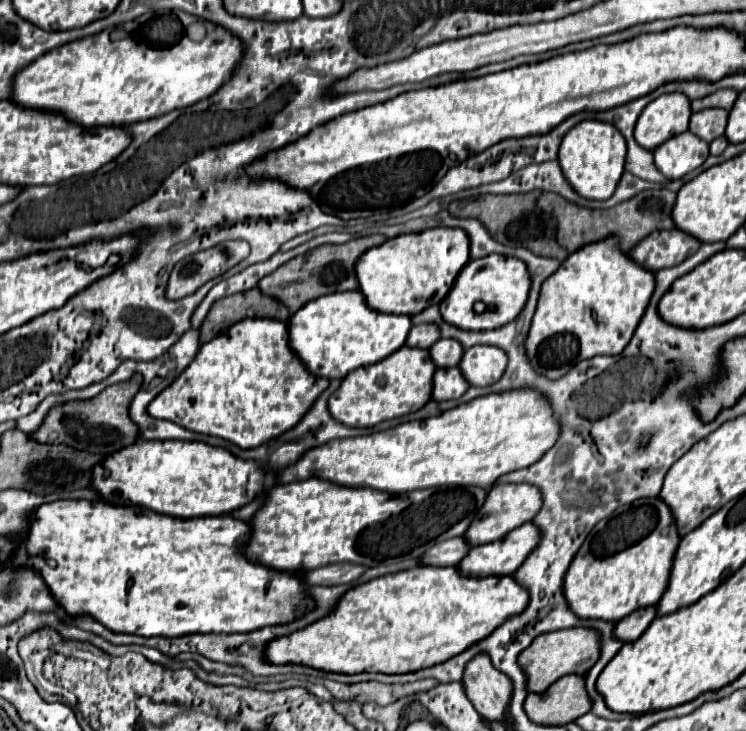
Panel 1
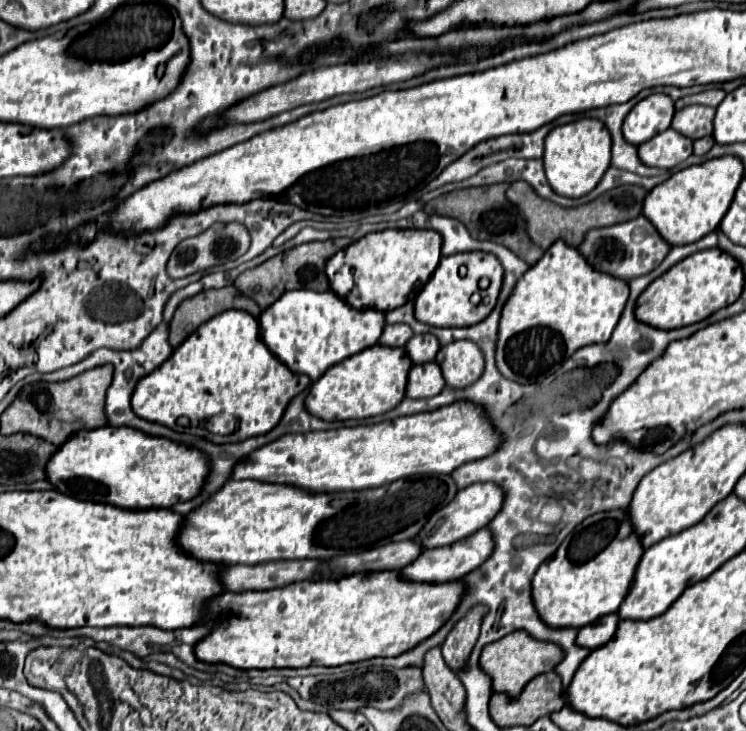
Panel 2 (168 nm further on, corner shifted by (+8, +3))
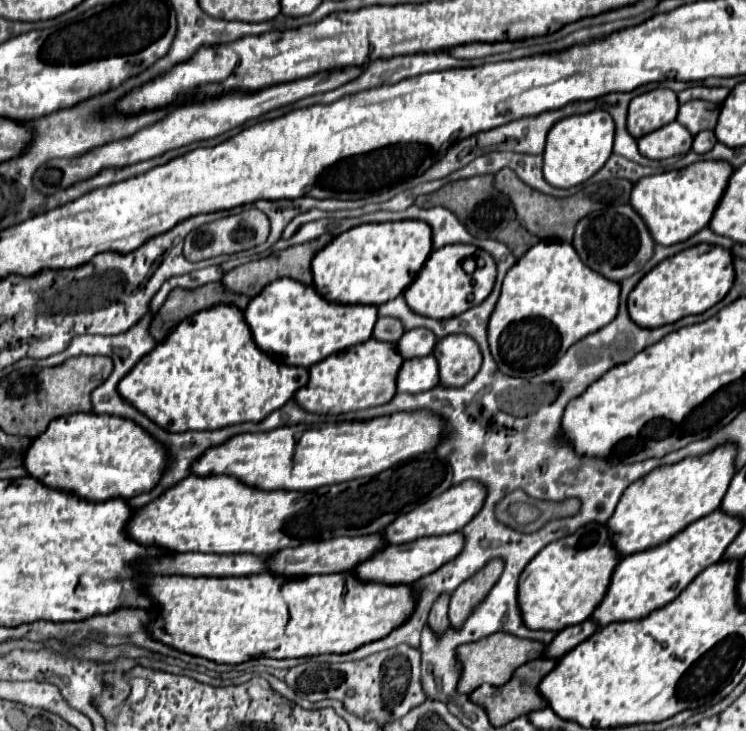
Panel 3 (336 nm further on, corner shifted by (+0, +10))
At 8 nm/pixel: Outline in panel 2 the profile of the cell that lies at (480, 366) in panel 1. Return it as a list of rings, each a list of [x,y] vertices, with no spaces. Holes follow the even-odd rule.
[[[456,340],[440,348],[434,362],[440,366],[446,386],[466,388],[484,372],[484,356],[472,340]]]

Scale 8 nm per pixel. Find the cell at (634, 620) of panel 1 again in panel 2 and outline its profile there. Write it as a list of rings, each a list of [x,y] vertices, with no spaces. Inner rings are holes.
[[[610,614],[610,616],[604,616],[584,628],[578,630],[578,646],[582,648],[598,648],[600,644],[606,644],[606,640],[610,640],[612,632],[616,632],[616,624],[618,624],[618,616],[616,614]]]

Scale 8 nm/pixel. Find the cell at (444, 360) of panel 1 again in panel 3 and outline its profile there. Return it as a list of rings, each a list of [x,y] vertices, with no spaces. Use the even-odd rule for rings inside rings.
[[[428,329],[406,331],[404,337],[398,341],[398,349],[400,349],[400,355],[404,359],[432,355],[434,347],[436,347],[436,335]]]

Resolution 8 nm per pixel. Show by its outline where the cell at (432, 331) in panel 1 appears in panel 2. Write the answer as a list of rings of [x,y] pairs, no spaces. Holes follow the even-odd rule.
[[[386,324],[378,344],[382,344],[382,346],[404,346],[412,338],[412,334],[414,332],[412,332],[412,328],[408,328],[408,324]]]

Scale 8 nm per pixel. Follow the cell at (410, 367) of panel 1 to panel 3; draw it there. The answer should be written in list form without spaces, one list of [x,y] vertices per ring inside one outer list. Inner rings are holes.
[[[368,339],[364,345],[346,349],[344,353],[334,353],[326,361],[310,367],[310,381],[294,395],[294,399],[302,409],[320,415],[340,415],[378,407],[388,403],[396,395],[396,377],[402,363],[404,357],[400,357],[396,345]]]

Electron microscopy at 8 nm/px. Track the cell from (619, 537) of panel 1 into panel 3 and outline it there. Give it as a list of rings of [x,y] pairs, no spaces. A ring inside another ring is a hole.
[[[588,523],[580,527],[576,533],[566,535],[550,545],[546,545],[522,571],[518,581],[518,603],[522,609],[522,619],[530,629],[546,629],[560,631],[570,625],[578,625],[592,617],[592,609],[600,605],[604,593],[608,591],[608,581],[612,581],[612,569],[622,561],[622,555],[616,551],[612,533],[606,523]]]

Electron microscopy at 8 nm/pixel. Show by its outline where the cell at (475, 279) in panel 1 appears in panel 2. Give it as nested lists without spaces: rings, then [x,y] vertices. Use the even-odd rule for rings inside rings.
[[[462,252],[456,256],[444,256],[430,276],[428,284],[416,294],[414,298],[414,316],[416,320],[428,324],[428,326],[468,326],[478,324],[488,316],[488,312],[494,308],[502,284],[504,270],[500,268],[500,262],[496,256],[488,256],[488,252]],[[488,278],[490,284],[486,290],[478,286],[478,280]]]

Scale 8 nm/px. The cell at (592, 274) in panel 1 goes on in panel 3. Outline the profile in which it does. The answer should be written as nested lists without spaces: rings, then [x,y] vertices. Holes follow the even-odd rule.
[[[540,239],[506,273],[502,295],[488,323],[488,343],[498,369],[514,377],[534,377],[550,369],[576,341],[614,321],[620,285],[592,273],[570,243]]]

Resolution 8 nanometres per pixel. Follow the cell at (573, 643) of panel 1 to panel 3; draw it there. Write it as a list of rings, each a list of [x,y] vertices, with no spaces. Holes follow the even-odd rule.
[[[494,633],[488,635],[476,643],[466,643],[458,647],[458,657],[464,665],[464,673],[462,679],[458,683],[458,691],[460,693],[472,693],[474,689],[478,689],[484,683],[490,683],[494,687],[498,685],[506,685],[508,677],[512,677],[512,673],[524,665],[524,661],[532,661],[532,659],[540,659],[544,657],[546,645],[542,641],[530,641],[530,639],[520,639],[520,637],[512,637],[510,633]]]

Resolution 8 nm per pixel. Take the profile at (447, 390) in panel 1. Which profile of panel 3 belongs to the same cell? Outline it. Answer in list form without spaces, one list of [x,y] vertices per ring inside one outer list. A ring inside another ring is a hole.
[[[432,355],[420,359],[408,359],[398,373],[398,391],[400,393],[422,393],[440,383],[436,377],[436,359]]]

